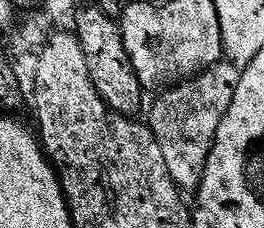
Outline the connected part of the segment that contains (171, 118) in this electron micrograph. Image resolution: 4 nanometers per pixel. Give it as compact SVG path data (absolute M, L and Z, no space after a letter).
M231 64L214 66L199 78L161 93L157 97L160 99L153 104L150 129L156 143L162 148L168 175L177 187L199 187L212 146L216 142L216 133L234 100L240 76L241 71Z

